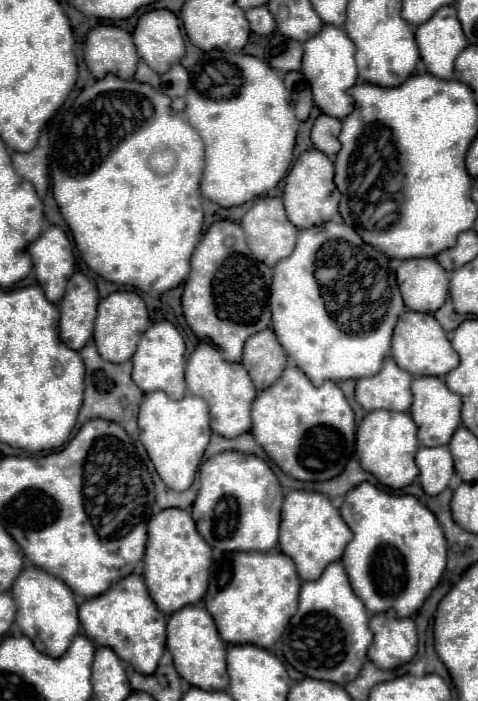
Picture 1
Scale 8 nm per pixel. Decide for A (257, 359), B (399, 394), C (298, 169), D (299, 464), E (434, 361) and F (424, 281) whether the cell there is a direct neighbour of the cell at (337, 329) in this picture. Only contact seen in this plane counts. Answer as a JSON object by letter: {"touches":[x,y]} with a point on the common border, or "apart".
{"A":{"touches":[280,344]},"B":{"touches":[375,373]},"C":{"touches":[318,225]},"D":{"touches":[310,378]},"E":{"touches":[393,332]},"F":{"touches":[399,289]}}

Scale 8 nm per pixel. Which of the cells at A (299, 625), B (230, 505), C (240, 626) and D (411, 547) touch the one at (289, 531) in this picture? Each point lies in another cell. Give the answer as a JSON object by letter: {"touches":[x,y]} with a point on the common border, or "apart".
{"A":{"touches":[322,572]},"B":{"touches":[279,520]},"C":{"touches":[292,561]},"D":{"touches":[348,527]}}

